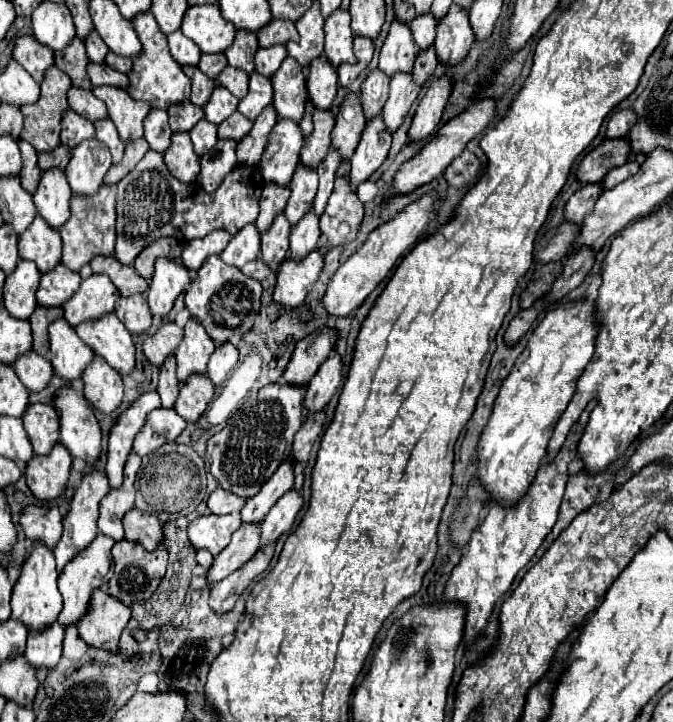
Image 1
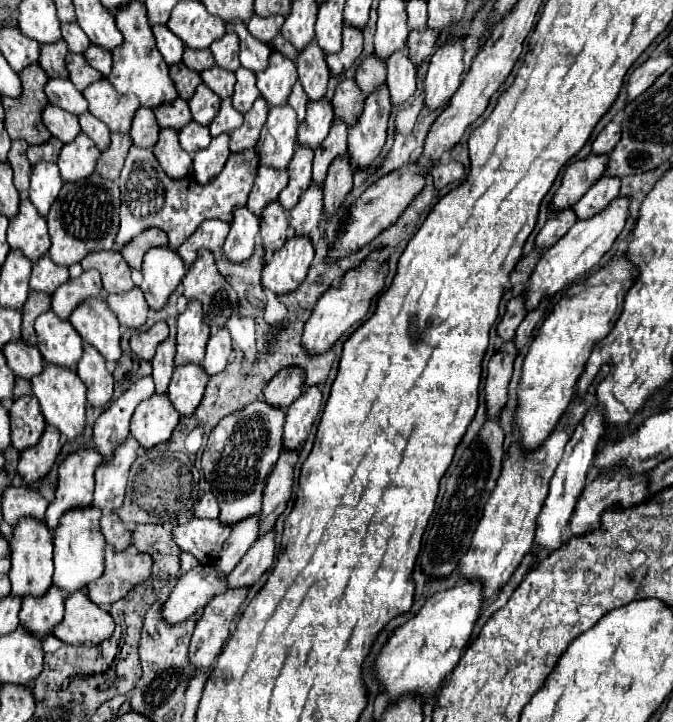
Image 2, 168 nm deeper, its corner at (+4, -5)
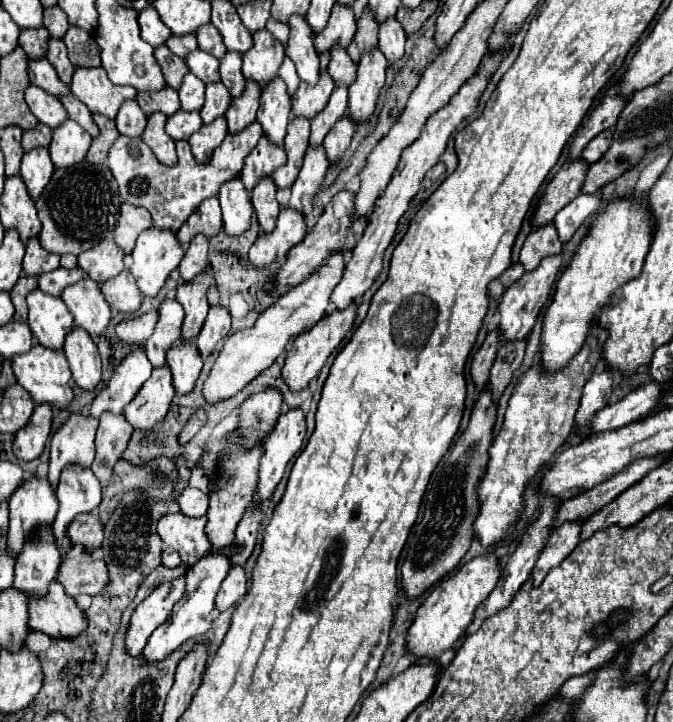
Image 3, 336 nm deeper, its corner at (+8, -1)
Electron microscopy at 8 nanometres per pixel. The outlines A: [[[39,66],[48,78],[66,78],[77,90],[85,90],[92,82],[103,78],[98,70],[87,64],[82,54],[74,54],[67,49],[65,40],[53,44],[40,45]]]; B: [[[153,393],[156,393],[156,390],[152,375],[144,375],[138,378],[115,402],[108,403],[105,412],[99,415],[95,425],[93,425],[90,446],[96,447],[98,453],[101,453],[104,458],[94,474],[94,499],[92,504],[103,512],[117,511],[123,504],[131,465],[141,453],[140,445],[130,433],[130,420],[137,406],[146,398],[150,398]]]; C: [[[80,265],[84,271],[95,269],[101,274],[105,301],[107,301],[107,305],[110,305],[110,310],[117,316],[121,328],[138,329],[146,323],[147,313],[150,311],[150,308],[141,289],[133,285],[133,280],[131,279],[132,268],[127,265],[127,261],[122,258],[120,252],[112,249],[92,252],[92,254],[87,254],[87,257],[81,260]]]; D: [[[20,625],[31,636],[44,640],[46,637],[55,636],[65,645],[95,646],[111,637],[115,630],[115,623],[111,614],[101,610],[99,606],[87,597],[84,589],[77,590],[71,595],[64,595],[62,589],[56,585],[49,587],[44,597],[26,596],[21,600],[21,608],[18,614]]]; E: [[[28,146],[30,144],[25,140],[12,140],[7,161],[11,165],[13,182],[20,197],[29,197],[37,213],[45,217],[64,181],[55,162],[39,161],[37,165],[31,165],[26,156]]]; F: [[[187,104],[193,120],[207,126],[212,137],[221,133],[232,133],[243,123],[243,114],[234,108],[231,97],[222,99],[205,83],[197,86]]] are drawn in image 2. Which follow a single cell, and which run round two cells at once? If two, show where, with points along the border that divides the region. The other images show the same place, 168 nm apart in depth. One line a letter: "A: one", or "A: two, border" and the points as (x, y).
A: two, border (69, 52), (64, 57), (68, 78)
B: two, border (129, 432), (109, 455), (104, 457)
C: two, border (134, 286), (121, 293), (105, 294)
D: two, border (67, 596), (63, 601), (62, 617), (51, 630), (52, 635)
E: two, border (32, 165), (29, 180), (27, 195)
F: two, border (222, 99), (215, 113), (208, 127)

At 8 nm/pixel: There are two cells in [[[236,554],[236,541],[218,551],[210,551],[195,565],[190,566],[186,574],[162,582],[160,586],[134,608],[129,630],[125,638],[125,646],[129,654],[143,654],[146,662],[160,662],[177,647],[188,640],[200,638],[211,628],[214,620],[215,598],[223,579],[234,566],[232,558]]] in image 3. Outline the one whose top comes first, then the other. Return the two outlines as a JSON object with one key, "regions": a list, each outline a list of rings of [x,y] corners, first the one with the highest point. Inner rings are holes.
{"regions":[[[[236,541],[228,544],[222,550],[210,551],[199,562],[189,567],[186,572],[185,594],[174,606],[169,618],[153,631],[146,642],[145,649],[142,652],[146,662],[160,662],[168,654],[172,654],[177,647],[181,647],[188,640],[200,638],[211,628],[211,622],[217,613],[215,609],[216,594],[220,590],[223,579],[227,577],[227,573],[234,566],[232,562],[234,554],[236,554]]],[[[180,574],[179,577],[155,587],[153,592],[134,608],[125,638],[129,654],[141,655],[153,631],[169,618],[174,606],[185,594],[185,590],[186,574]]]]}

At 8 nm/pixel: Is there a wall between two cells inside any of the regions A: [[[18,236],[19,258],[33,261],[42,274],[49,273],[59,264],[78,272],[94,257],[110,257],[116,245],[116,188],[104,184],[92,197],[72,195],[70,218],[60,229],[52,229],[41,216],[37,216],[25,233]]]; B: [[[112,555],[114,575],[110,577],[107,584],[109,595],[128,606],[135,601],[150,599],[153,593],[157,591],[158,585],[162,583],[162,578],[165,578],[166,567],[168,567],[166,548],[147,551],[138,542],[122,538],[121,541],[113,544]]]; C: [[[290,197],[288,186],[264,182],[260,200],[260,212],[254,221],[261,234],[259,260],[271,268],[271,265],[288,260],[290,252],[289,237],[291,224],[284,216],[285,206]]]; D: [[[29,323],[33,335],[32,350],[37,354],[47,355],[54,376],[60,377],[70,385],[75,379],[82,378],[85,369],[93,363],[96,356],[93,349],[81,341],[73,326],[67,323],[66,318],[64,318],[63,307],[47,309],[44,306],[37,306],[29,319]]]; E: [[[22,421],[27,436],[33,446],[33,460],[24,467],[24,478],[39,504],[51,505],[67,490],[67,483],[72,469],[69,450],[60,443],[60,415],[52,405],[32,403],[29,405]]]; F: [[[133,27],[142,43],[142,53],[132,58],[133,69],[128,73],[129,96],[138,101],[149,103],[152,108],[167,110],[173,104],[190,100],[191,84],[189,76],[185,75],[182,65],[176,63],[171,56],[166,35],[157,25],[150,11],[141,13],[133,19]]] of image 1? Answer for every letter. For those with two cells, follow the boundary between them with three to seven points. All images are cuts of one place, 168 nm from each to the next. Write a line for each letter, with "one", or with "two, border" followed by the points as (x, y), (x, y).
A: two, border (58, 230), (61, 240), (62, 263)
B: one
C: two, border (283, 214), (277, 215), (268, 229), (261, 234)
D: two, border (64, 318), (58, 318), (48, 327), (49, 348), (46, 352), (47, 354)
E: two, border (59, 442), (47, 454), (34, 455)
F: one

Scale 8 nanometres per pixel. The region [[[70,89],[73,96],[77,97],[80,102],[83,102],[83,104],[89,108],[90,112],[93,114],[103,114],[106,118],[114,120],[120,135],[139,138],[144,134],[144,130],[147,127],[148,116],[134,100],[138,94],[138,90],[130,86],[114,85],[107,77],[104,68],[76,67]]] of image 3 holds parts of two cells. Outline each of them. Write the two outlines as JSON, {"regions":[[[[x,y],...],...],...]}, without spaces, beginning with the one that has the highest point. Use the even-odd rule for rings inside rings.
{"regions":[[[[76,67],[70,84],[73,96],[83,102],[93,114],[103,114],[114,120],[121,105],[138,94],[130,86],[116,86],[102,67]]],[[[133,99],[124,102],[114,119],[120,135],[139,138],[147,127],[148,116]]]]}

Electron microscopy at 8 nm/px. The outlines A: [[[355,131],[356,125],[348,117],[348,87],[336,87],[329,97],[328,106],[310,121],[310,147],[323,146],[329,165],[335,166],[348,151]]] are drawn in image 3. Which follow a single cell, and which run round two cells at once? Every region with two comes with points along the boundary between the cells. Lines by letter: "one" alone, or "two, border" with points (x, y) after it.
A: two, border (347, 115), (328, 132), (322, 140), (322, 145)

